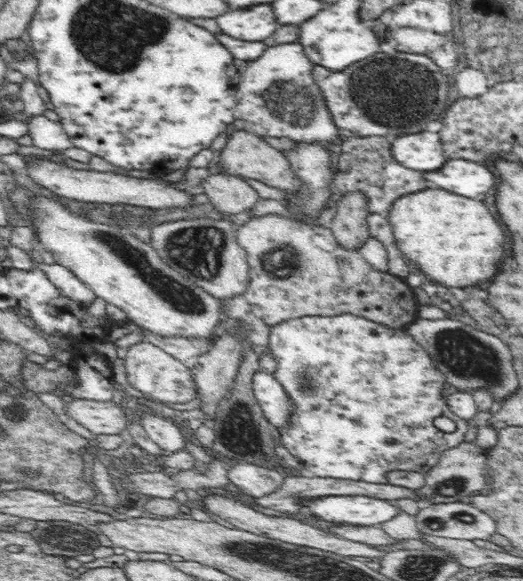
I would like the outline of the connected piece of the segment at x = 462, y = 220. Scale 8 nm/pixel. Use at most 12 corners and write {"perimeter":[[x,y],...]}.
{"perimeter":[[427,188],[386,217],[412,271],[495,276],[507,232],[479,200]]}

